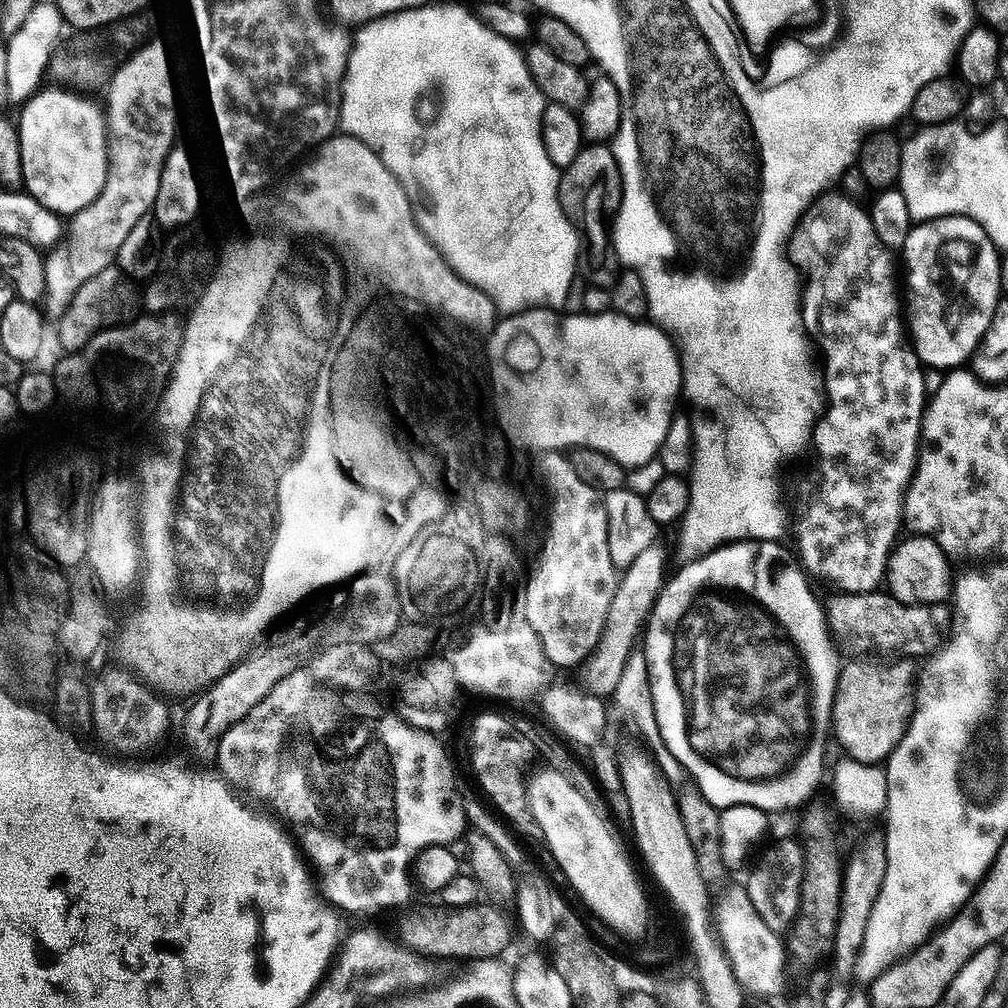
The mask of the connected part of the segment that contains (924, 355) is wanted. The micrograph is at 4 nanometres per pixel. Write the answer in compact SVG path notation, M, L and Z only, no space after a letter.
M940 214L937 220L928 220L925 224L920 222L913 223L912 228L908 232L908 237L902 249L904 255L904 268L908 271L908 304L906 300L906 328L910 333L910 344L914 349L916 356L920 359L921 365L932 368L944 368L943 370L956 370L961 366L967 365L971 361L972 353L975 352L978 342L982 338L982 334L986 334L986 330L990 326L990 322L994 319L994 310L1002 299L1000 290L1000 259L998 251L992 245L992 236L986 230L982 230L982 226L978 226L978 222L974 222L971 216L963 214Z

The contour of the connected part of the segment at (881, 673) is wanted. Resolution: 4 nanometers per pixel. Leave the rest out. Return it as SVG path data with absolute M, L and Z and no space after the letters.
M863 655L845 659L840 665L840 677L836 679L836 693L832 695L832 727L834 740L845 748L851 759L859 764L880 764L887 761L888 755L898 746L912 719L914 707L914 668L904 658L897 664L875 664Z

